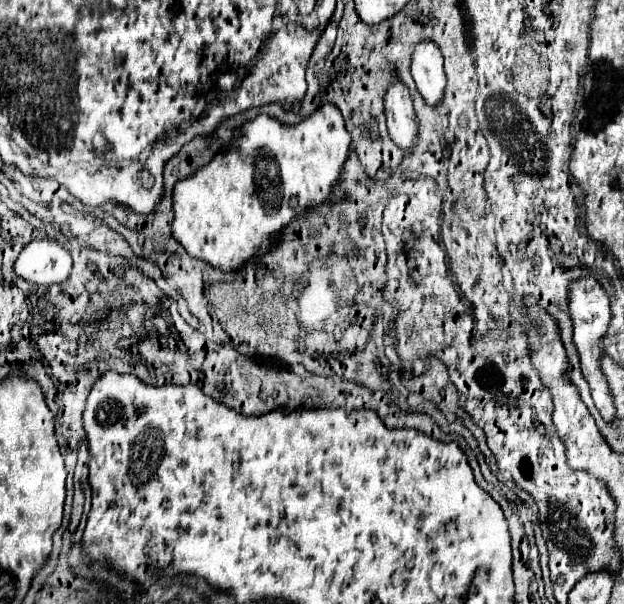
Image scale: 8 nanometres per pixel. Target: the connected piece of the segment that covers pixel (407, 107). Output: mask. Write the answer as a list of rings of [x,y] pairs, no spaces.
[[[392,79],[384,93],[384,113],[390,139],[410,151],[416,139],[416,117],[408,87],[400,79]]]

